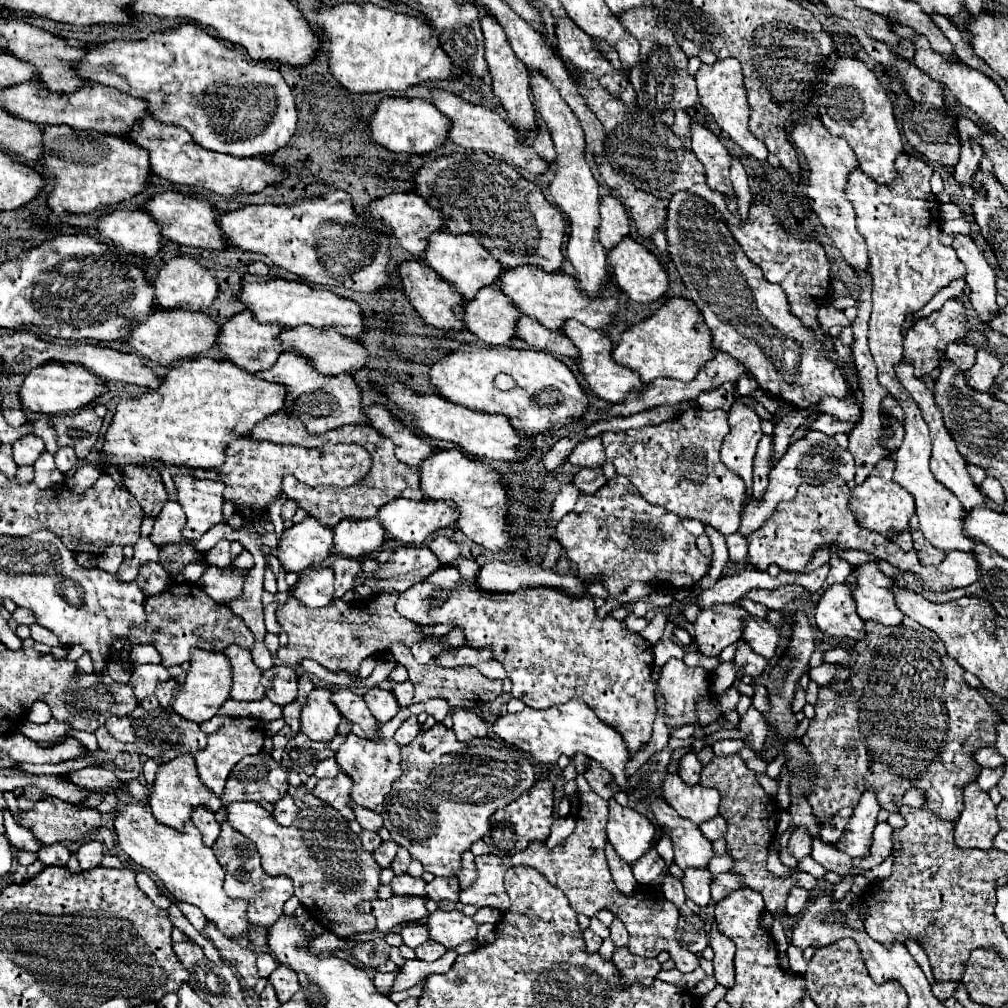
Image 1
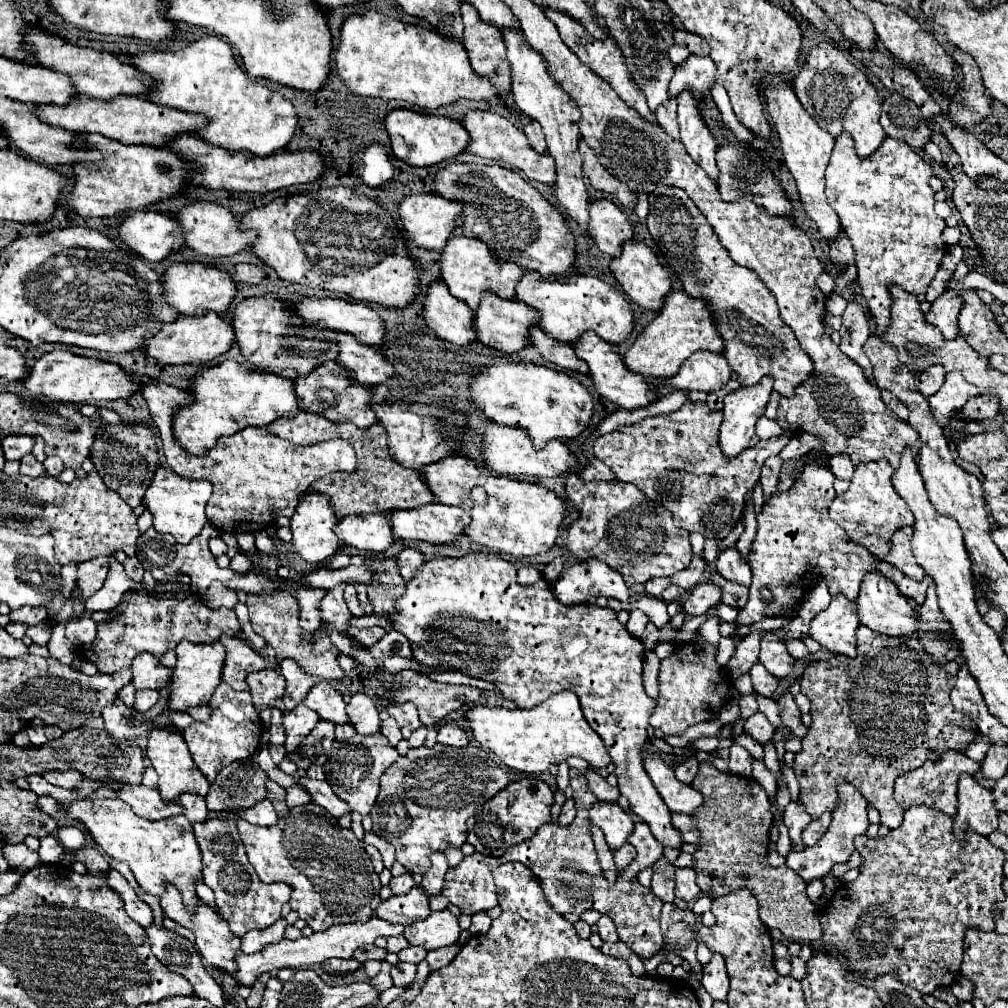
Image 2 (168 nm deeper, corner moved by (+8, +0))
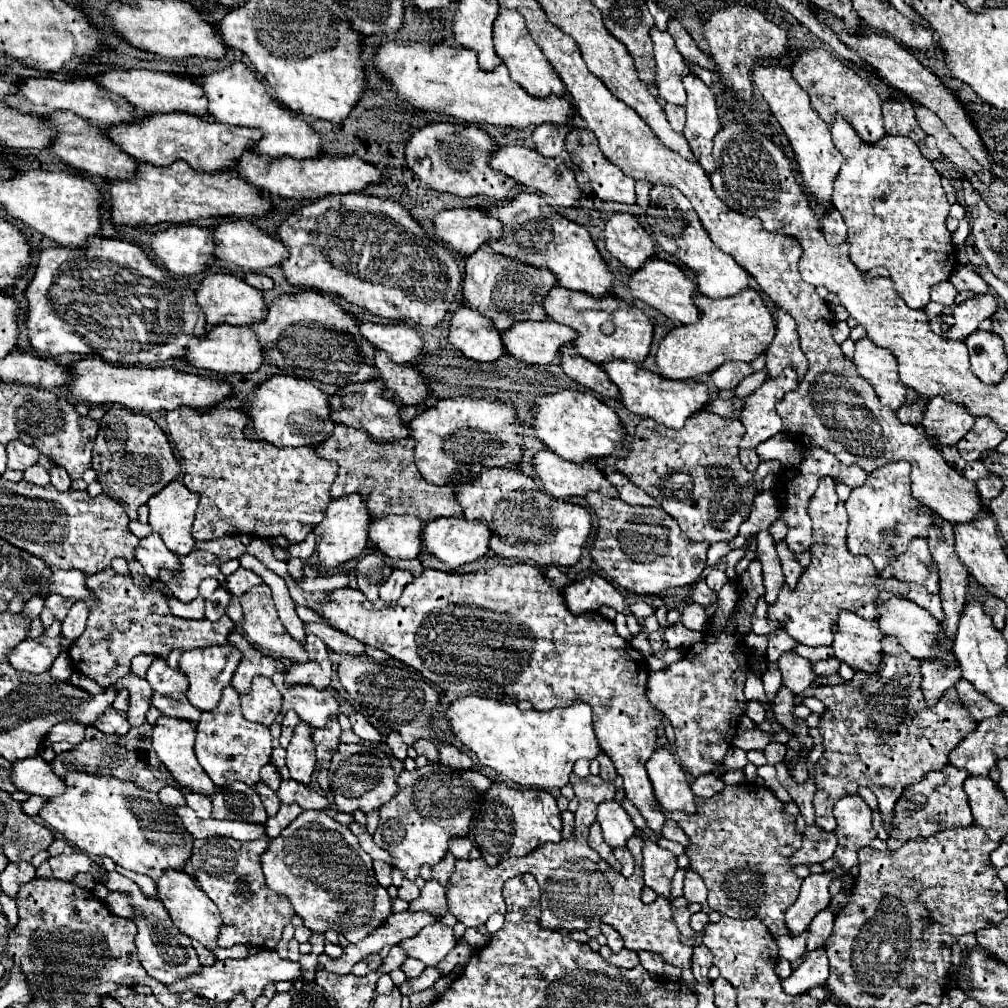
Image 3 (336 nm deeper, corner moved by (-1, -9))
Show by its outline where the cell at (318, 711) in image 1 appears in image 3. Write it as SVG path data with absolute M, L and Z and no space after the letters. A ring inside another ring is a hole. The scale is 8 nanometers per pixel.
M300 722L298 728L294 730L290 746L286 748L286 766L290 770L290 778L308 786L314 764L316 756L314 756L314 742L310 738L310 726Z

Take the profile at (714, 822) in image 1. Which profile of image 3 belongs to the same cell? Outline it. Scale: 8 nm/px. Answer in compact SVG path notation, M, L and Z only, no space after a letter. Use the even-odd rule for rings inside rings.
M666 820L666 822L664 822L660 836L668 838L668 840L674 840L674 842L680 842L682 846L688 844L688 836L684 834L684 830L682 830L674 820Z

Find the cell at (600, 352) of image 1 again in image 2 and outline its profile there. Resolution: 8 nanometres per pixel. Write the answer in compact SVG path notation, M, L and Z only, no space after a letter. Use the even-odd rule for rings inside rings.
M593 331L581 335L581 339L573 345L577 357L581 357L583 361L587 361L589 365L589 375L591 375L591 381L595 385L595 391L605 397L607 401L615 403L617 407L623 407L623 409L637 409L637 407L645 407L647 403L655 401L657 395L655 395L655 387L641 375L635 375L631 371L627 371L627 367L623 365L623 359L621 355L613 349L611 343L603 341L601 337L597 337Z

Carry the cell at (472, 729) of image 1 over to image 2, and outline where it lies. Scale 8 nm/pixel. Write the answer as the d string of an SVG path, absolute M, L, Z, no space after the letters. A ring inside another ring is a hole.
M455 721L445 723L443 727L439 727L439 735L437 741L443 745L453 745L453 747L465 747L469 745L469 735L463 727L459 727Z

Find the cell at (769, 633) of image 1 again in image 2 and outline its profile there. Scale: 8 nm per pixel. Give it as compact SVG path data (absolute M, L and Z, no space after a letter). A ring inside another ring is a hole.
M763 631L761 635L763 637L761 637L759 663L765 665L771 671L771 675L775 675L775 677L789 675L793 669L793 657L789 655L783 641L771 631Z

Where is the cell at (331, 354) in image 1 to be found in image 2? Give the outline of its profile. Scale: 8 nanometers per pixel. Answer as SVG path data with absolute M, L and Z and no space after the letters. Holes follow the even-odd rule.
M337 333L337 363L345 367L351 383L377 385L391 377L395 371L377 347L355 341L349 333Z

